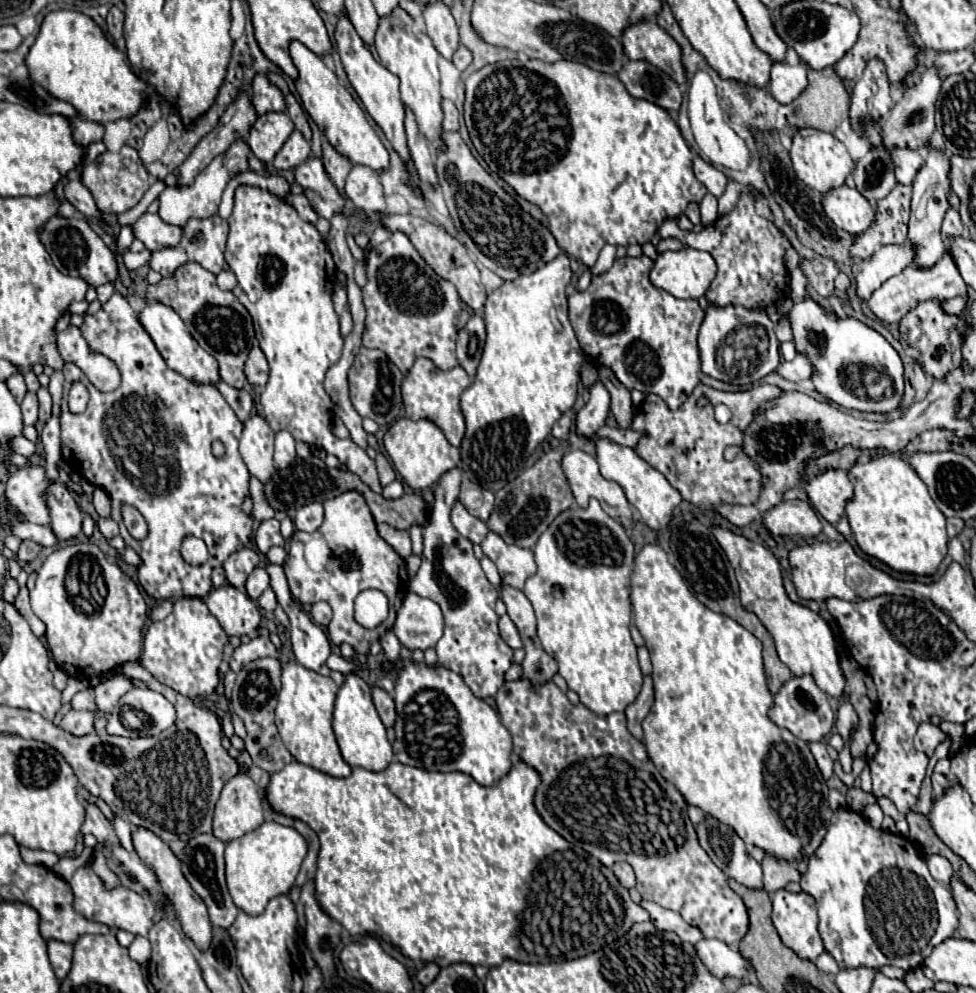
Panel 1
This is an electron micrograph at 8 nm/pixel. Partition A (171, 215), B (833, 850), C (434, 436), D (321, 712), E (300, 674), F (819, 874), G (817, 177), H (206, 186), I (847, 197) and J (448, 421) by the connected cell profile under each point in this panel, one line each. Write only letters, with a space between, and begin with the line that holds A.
A H
B F
C
D E
G
I
J

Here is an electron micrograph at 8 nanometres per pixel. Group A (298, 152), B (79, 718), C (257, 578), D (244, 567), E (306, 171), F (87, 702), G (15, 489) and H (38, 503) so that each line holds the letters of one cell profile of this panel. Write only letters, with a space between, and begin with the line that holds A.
A
B
C
D
E
F
G H

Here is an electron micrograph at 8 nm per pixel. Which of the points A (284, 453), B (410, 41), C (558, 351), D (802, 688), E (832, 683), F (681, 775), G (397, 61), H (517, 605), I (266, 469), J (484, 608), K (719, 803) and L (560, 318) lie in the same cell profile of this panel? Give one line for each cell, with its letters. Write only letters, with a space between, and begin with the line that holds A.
A
B G
C L
D
E
F K
H
I
J

